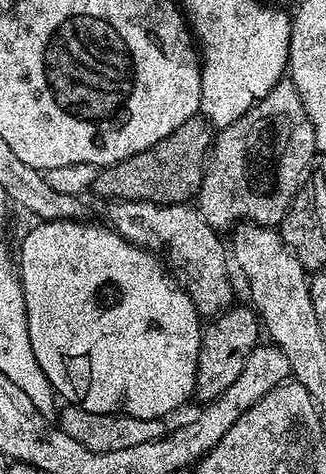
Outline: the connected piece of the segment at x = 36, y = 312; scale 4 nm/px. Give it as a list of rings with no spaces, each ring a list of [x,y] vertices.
[[[51,219],[39,222],[22,239],[22,256],[17,256],[16,266],[22,280],[24,305],[28,317],[28,337],[32,337],[32,353],[36,353],[36,361],[40,361],[40,369],[44,369],[44,377],[54,386],[55,392],[67,400],[67,404],[91,411],[97,415],[131,415],[141,419],[165,420],[186,398],[194,395],[196,381],[196,365],[202,344],[203,324],[194,302],[176,282],[173,274],[164,266],[163,260],[153,251],[145,251],[120,237],[109,226],[97,227],[91,221],[75,221],[72,219]]]

